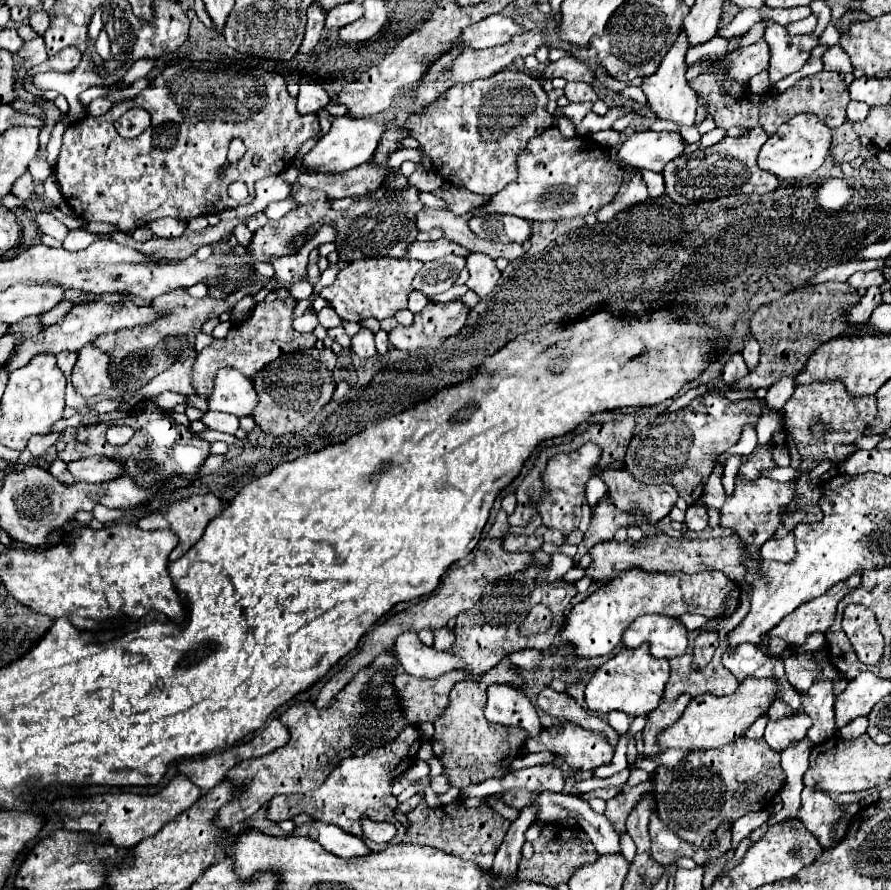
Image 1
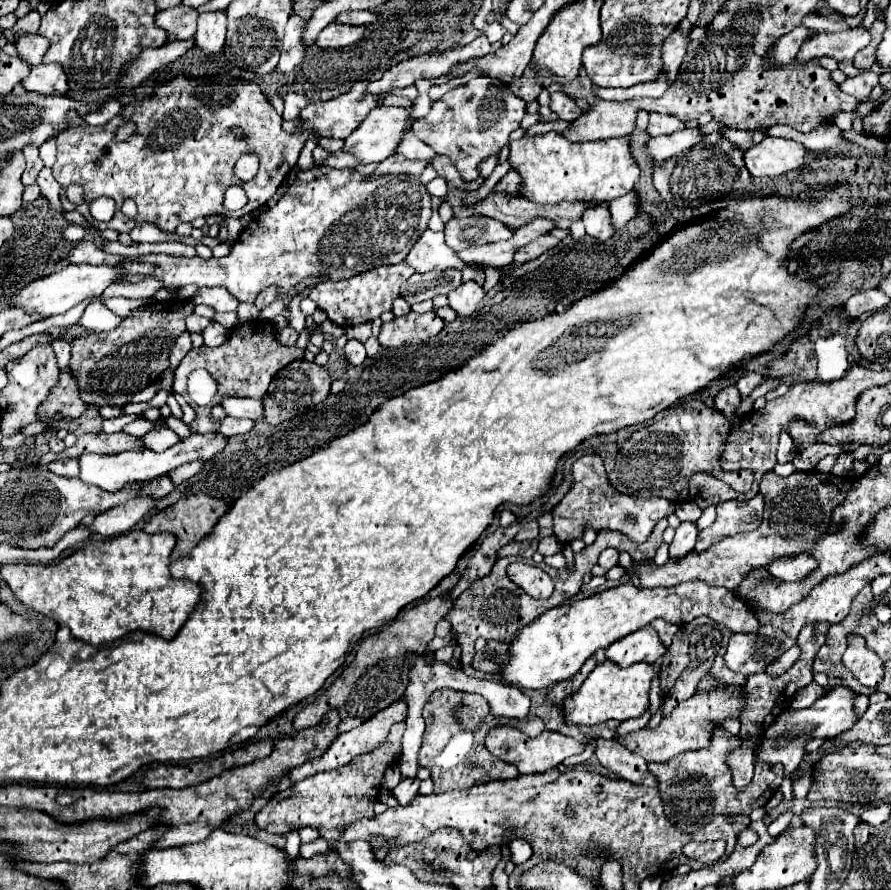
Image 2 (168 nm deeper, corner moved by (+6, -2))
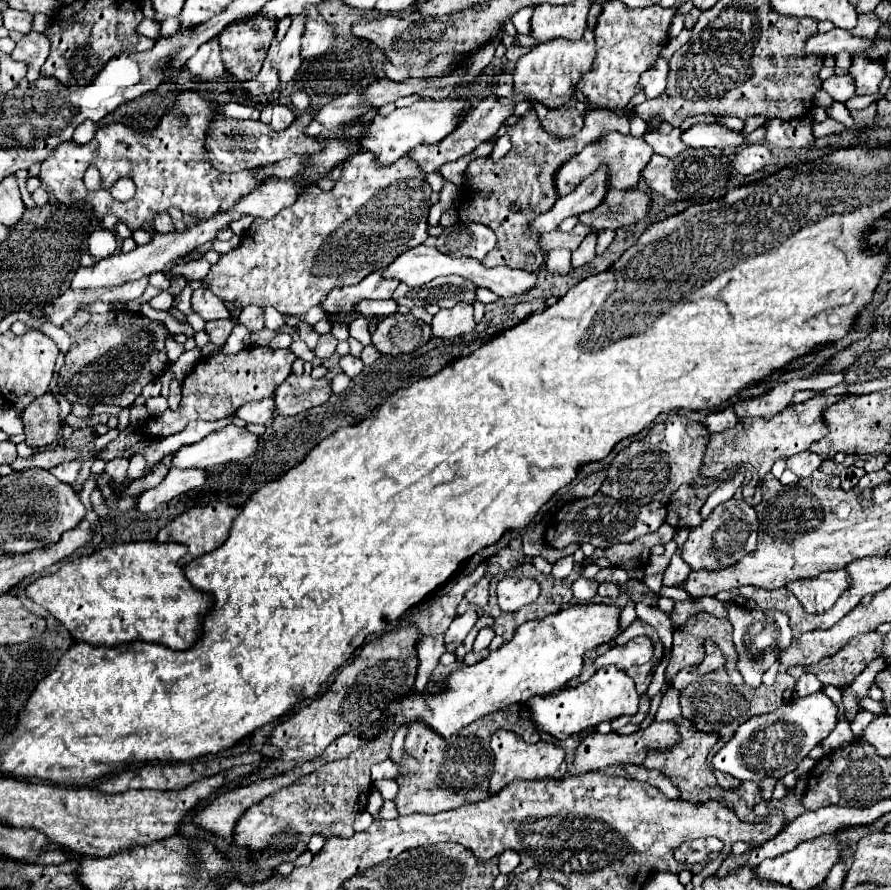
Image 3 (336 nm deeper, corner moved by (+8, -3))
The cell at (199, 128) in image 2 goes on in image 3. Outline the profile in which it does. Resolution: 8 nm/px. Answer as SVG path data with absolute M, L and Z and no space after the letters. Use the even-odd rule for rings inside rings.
M182 90L162 116L158 128L140 130L122 122L110 122L100 126L88 144L76 144L74 140L62 142L42 162L40 178L58 202L70 204L76 200L78 206L88 204L88 208L94 210L98 218L112 214L132 232L142 230L146 222L154 224L154 218L162 212L168 212L172 206L198 220L212 218L234 208L234 202L240 202L240 198L264 184L264 180L256 178L260 168L224 174L210 164L204 142L210 124L218 118L218 106L220 104L196 90ZM92 164L100 170L104 180L104 186L98 192L88 192L82 182L86 168ZM122 176L130 176L136 184L136 194L130 202L118 202L108 192L108 188ZM64 190L72 190L72 194L66 194Z

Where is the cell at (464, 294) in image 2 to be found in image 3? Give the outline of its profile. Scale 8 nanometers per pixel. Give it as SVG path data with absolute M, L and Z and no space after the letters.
M458 302L450 310L440 310L430 326L432 326L432 334L438 338L454 338L472 332L476 326L474 308L468 302Z

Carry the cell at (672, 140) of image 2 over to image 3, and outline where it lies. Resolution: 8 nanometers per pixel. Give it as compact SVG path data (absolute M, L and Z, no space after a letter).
M694 124L682 134L682 142L694 148L736 148L742 144L740 132L732 132L720 124Z

